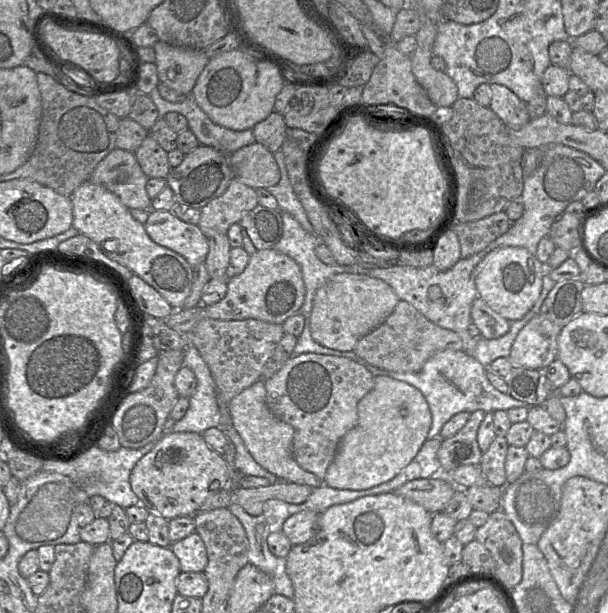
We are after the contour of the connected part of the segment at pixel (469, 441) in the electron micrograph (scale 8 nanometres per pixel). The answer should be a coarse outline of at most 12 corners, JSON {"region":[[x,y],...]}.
{"region":[[484,411],[442,440],[437,452],[441,472],[479,465],[483,452],[477,433]]}

